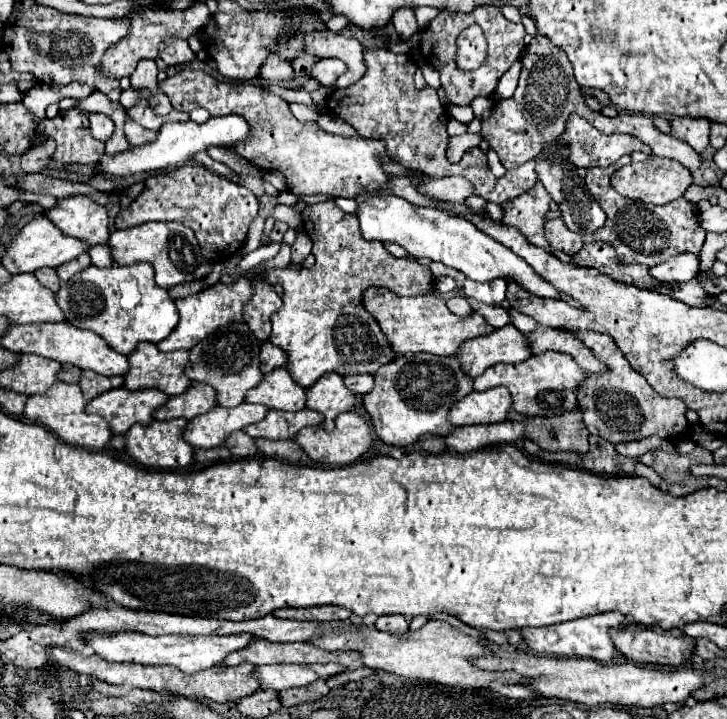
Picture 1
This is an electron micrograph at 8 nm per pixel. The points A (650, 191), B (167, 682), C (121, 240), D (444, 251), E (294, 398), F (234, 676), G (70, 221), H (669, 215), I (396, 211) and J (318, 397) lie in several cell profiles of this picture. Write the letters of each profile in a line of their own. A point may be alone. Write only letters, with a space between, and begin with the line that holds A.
A
B F
C
D I
E
G
H
J

